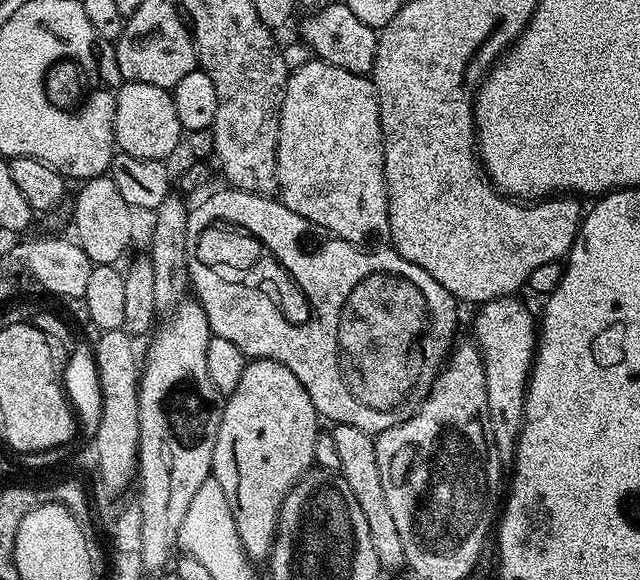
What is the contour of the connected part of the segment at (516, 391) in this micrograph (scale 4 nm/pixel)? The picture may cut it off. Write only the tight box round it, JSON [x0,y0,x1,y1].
[473,296,537,463]

